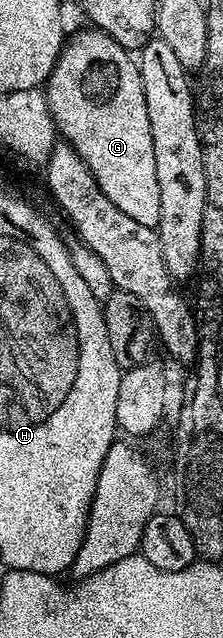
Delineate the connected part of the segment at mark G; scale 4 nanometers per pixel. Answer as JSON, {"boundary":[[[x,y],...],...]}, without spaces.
{"boundary":[[[87,26],[84,32],[75,32],[72,36],[70,33],[66,37],[61,54],[47,79],[45,91],[49,110],[53,114],[56,133],[66,143],[71,144],[75,153],[83,159],[84,166],[93,174],[97,186],[101,186],[101,194],[105,194],[105,198],[109,198],[109,202],[113,202],[113,206],[117,206],[117,210],[129,214],[129,218],[133,218],[136,222],[141,222],[141,226],[158,229],[161,218],[161,186],[157,186],[157,158],[153,158],[153,130],[149,126],[149,106],[145,106],[145,86],[141,86],[141,74],[136,57],[120,46],[108,32],[101,28]]]}

